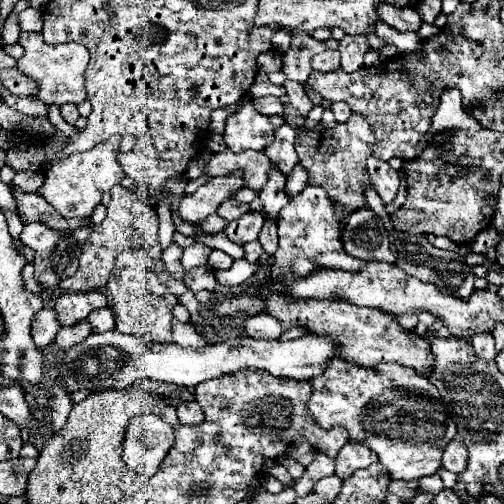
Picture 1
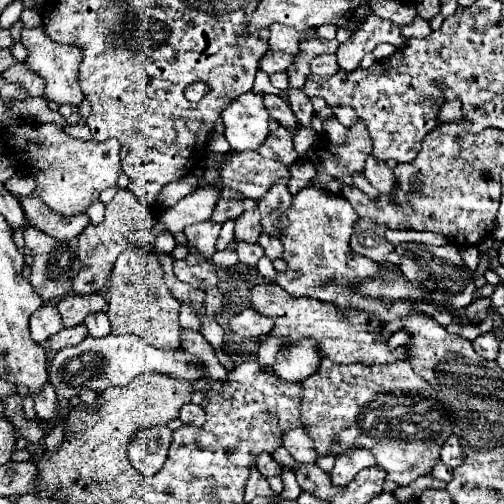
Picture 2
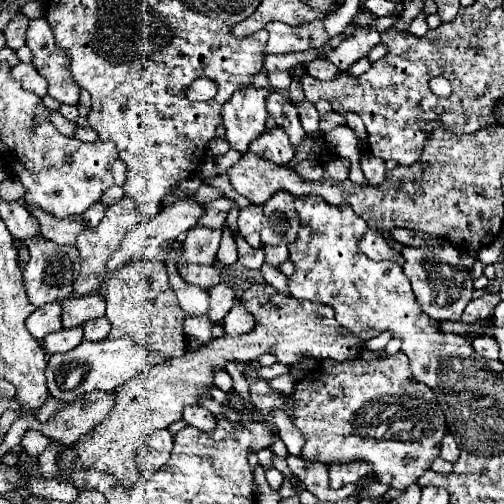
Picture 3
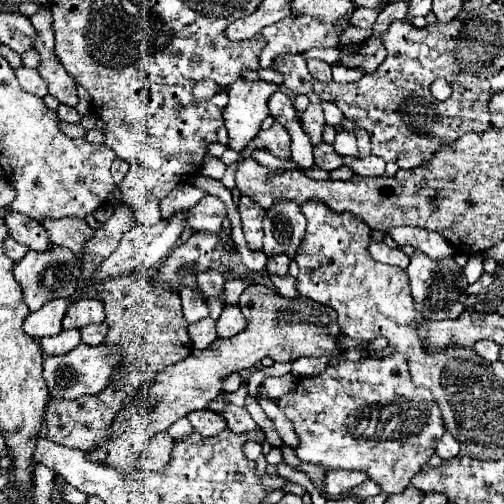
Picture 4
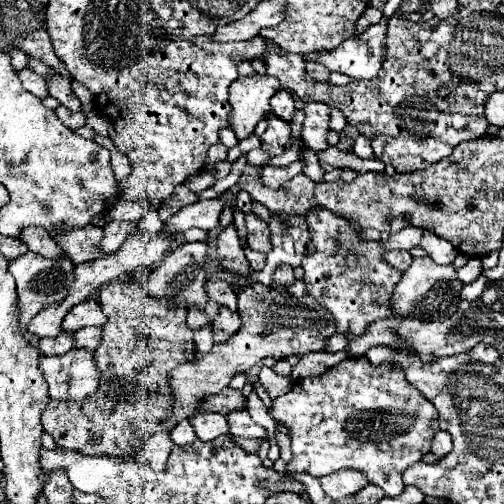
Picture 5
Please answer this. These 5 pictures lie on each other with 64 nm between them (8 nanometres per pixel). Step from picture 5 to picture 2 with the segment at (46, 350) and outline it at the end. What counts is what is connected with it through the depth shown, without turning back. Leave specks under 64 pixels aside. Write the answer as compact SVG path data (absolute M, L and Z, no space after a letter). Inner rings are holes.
M84 324L72 326L72 328L62 328L58 334L54 334L54 336L48 338L48 348L50 348L52 352L58 352L58 350L62 350L62 348L80 344L80 340L84 340L86 336L88 336L88 330L86 330Z

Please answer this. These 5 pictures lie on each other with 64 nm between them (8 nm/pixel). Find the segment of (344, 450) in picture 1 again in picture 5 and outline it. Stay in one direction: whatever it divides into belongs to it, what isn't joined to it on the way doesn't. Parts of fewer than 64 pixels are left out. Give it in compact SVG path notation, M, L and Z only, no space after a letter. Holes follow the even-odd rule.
M344 470L344 472L334 472L328 476L322 476L320 484L322 484L322 490L330 498L338 500L338 498L348 498L348 496L358 494L368 484L368 480L364 476L360 476L360 472Z

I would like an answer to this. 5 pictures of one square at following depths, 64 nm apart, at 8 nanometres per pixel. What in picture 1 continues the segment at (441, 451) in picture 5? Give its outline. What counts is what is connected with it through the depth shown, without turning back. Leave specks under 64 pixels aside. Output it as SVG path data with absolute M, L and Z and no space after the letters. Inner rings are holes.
M456 436L452 440L452 444L448 444L448 448L444 448L444 454L442 454L442 466L454 474L462 472L466 468L466 460L468 460L468 452L466 452L466 446L464 442Z

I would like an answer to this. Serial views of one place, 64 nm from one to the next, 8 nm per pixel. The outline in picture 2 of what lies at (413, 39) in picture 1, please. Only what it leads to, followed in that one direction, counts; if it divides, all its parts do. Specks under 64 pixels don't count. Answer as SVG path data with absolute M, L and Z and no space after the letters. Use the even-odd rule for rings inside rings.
M368 14L368 18L364 20L364 24L346 40L338 46L336 56L338 56L338 64L342 70L356 70L360 60L364 58L364 54L372 52L378 44L382 42L390 42L396 48L406 44L406 38L400 34L400 26L386 22L382 18L378 18L376 14Z

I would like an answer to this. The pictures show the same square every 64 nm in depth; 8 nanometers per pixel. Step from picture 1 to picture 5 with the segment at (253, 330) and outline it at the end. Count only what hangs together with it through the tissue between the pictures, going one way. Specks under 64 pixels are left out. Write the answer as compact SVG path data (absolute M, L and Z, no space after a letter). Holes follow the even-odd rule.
M226 306L218 308L218 316L212 322L212 334L214 334L214 342L226 342L234 332L238 332L238 328L242 326L240 316L236 312L230 312Z

